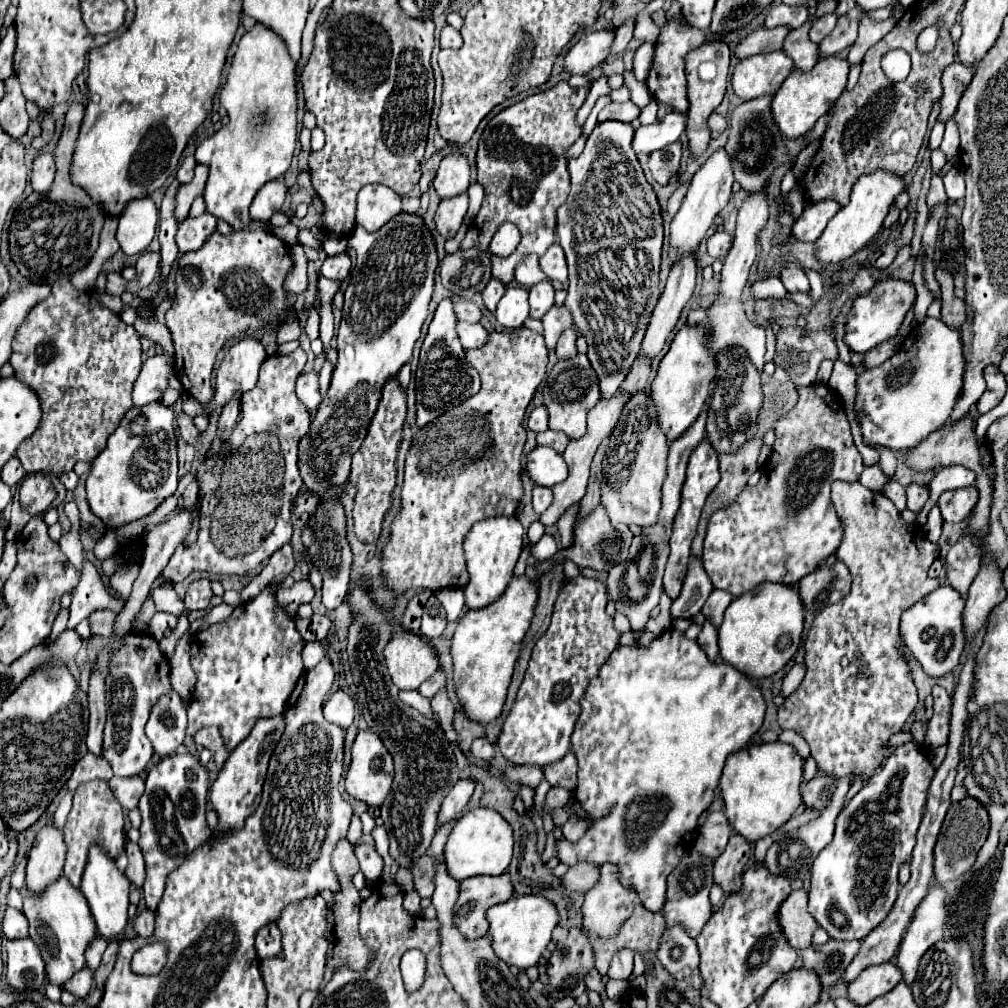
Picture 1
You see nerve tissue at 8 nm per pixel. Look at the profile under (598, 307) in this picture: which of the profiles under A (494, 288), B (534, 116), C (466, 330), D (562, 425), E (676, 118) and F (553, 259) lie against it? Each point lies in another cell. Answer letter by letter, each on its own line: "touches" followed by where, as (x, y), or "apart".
A: apart
B: touches (556, 221)
C: apart
D: touches (595, 374)
E: touches (631, 143)
F: touches (565, 259)

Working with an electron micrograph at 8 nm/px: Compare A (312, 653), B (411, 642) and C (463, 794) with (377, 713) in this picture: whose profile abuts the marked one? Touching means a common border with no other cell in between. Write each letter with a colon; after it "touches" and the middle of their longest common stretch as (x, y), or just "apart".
A: apart
B: touches (386, 665)
C: touches (443, 800)

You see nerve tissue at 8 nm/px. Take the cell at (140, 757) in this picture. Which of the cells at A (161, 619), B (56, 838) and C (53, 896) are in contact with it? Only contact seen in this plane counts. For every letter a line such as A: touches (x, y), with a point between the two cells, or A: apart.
A: touches (153, 637)
B: apart
C: apart

